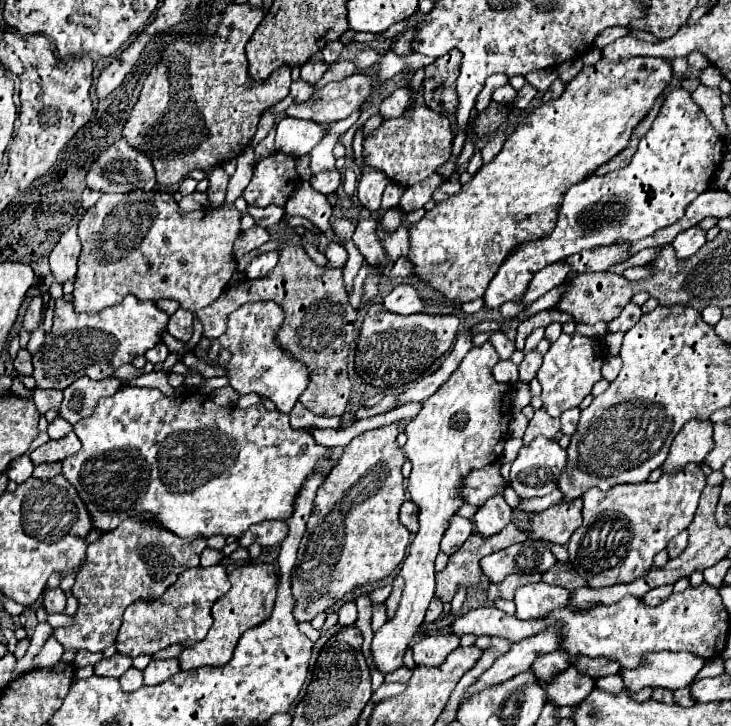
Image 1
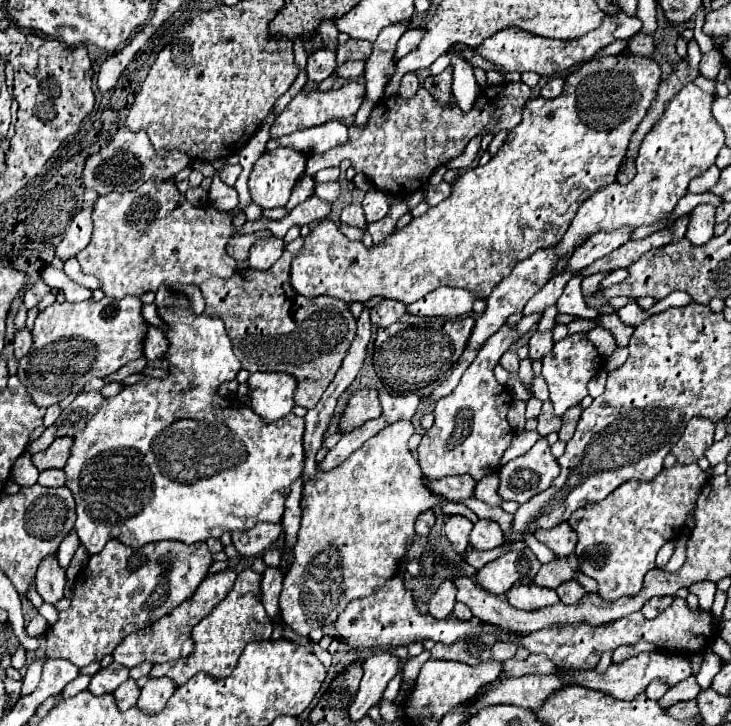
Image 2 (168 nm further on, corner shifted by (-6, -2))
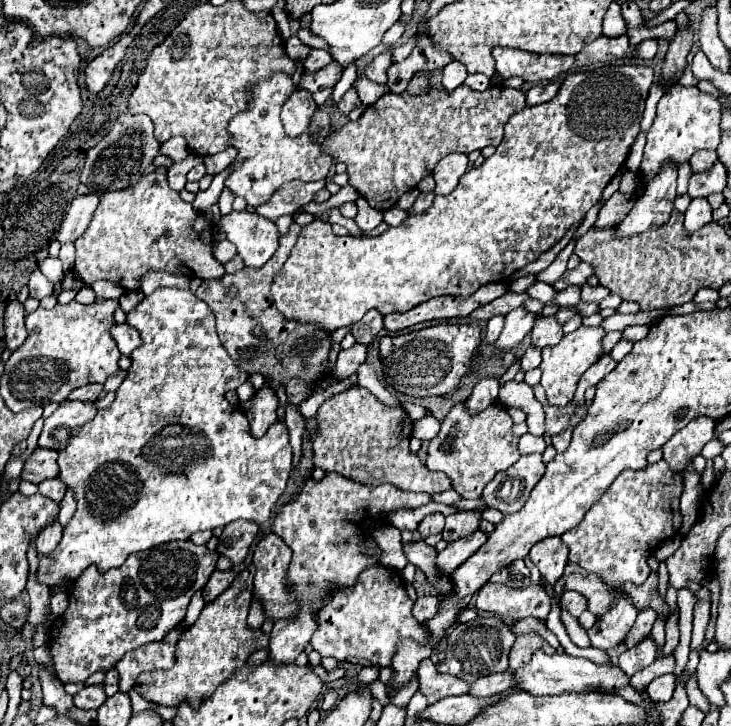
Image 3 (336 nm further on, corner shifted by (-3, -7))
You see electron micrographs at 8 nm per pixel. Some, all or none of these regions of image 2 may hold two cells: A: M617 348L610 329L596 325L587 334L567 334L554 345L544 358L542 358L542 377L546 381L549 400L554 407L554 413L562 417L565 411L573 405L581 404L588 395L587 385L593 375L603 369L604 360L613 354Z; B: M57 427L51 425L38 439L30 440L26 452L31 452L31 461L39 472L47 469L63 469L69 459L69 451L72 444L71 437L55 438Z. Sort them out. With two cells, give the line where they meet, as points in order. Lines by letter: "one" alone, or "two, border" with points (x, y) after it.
A: two, border (586, 334), (588, 340), (604, 359)
B: two, border (56, 438), (44, 449), (32, 454)

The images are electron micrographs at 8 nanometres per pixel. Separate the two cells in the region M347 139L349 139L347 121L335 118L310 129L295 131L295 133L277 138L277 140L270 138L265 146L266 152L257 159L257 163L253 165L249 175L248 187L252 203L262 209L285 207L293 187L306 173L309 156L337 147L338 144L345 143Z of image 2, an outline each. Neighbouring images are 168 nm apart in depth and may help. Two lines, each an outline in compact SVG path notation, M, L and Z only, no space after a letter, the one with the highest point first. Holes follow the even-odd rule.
M333 118L321 125L295 131L277 140L270 138L265 147L268 152L275 150L276 147L287 146L310 156L337 147L338 144L345 143L347 139L349 139L347 121Z
M287 146L276 147L263 153L257 163L253 165L249 175L249 193L251 193L252 203L262 209L274 209L275 207L285 207L291 195L291 191L298 179L306 173L306 166L309 156Z

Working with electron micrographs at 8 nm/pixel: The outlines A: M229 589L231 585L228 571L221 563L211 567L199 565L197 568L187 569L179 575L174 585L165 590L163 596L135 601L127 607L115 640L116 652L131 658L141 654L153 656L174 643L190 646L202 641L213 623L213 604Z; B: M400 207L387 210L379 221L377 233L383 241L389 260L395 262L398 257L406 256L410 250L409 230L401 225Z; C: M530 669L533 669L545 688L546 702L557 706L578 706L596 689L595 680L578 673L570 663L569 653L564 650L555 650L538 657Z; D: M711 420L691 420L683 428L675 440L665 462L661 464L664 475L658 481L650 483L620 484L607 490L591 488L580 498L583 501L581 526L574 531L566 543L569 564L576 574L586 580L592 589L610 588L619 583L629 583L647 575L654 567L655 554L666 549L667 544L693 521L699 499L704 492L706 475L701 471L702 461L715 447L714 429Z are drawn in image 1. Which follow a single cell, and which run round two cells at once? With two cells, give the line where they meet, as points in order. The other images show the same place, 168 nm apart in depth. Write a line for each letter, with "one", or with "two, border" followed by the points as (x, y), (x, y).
A: one
B: two, border (379, 222), (381, 227), (388, 233), (391, 233), (400, 224)
C: two, border (573, 665), (569, 666), (550, 682), (541, 682)
D: two, border (700, 464), (698, 462), (690, 462), (672, 475), (664, 474)

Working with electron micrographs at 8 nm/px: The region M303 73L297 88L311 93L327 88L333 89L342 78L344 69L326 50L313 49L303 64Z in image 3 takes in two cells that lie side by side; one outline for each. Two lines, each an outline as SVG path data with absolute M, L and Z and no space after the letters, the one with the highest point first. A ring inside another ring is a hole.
M313 49L310 55L307 55L306 61L303 64L305 73L316 73L322 68L330 65L333 62L332 55L326 50Z
M333 61L330 65L319 70L319 72L303 72L297 88L308 90L311 93L319 92L319 90L327 88L333 89L340 78L342 78L344 69L338 61Z

